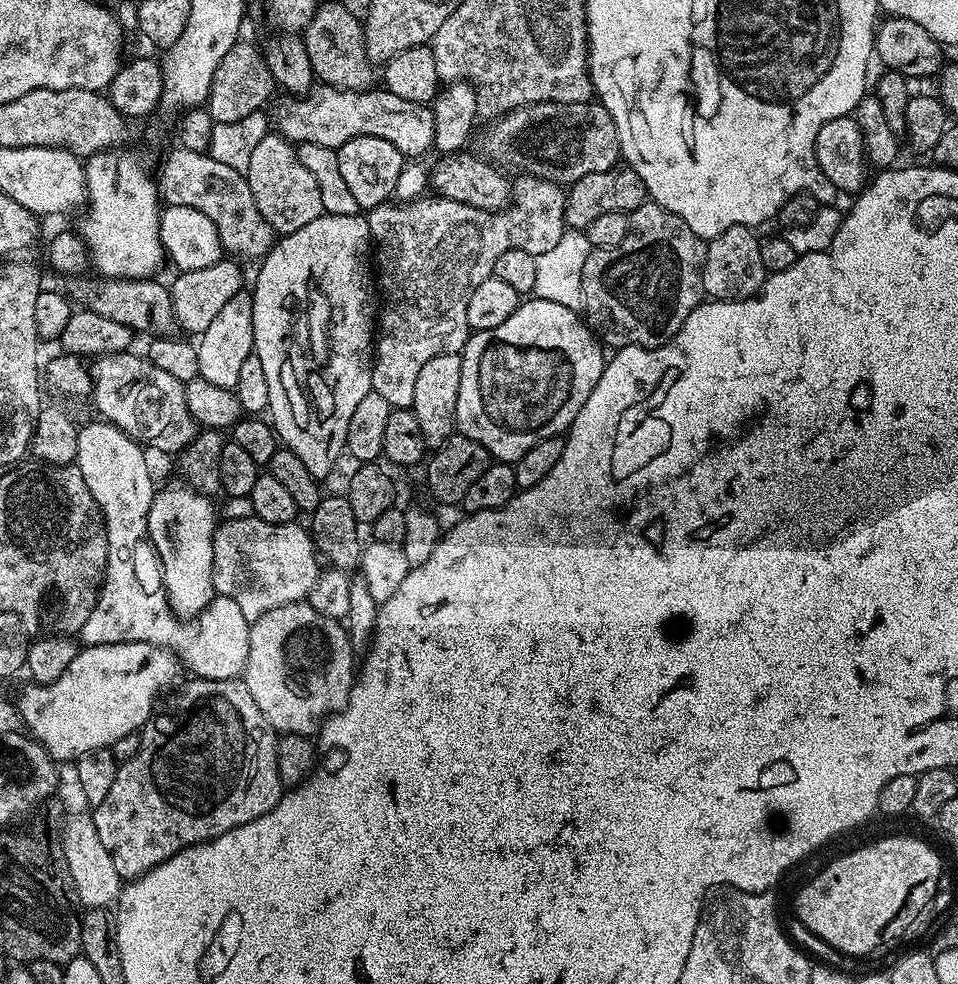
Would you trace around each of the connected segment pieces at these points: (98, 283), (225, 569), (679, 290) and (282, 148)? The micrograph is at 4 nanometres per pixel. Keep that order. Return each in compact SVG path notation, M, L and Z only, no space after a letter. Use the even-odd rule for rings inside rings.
M86 278L73 279L71 281L73 284L66 288L67 295L83 311L102 314L102 318L111 318L114 322L122 322L122 326L131 328L133 333L145 332L145 337L148 338L177 335L174 302L167 283L159 284L159 279L156 278L142 280L84 279Z
M255 515L237 521L223 521L212 535L212 587L215 595L230 598L250 622L262 618L262 614L270 610L278 610L278 606L301 603L320 575L322 564L309 529L298 525L296 522L267 524Z
M655 202L638 206L629 215L626 238L618 246L593 248L586 266L582 266L582 312L588 327L612 350L630 346L658 348L673 340L705 295L702 270L707 249L705 237L694 234L678 214Z
M268 134L258 142L258 146L254 148L254 152L250 156L246 175L250 194L254 196L254 202L262 218L272 227L273 233L287 234L294 230L302 230L302 226L314 222L314 218L325 215L322 206L322 190L318 190L318 182L314 178L314 174L310 174L310 170L306 170L306 166L302 166L292 141L284 139L283 136Z

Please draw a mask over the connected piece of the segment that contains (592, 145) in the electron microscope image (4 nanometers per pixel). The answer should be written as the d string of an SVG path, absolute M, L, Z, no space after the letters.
M553 100L527 104L510 110L505 116L497 116L487 127L482 152L491 163L504 170L517 168L517 173L537 176L561 186L570 186L576 180L586 178L586 174L598 174L598 170L615 168L622 160L614 118L610 118L610 110L606 110L606 106L592 100L573 104L559 104Z

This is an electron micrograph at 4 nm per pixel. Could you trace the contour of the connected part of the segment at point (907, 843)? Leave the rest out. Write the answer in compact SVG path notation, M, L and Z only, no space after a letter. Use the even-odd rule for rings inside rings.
M888 836L885 840L876 840L873 844L864 844L861 848L856 848L853 852L848 852L845 856L840 856L837 860L832 860L800 893L796 896L796 916L821 940L824 944L829 944L836 952L845 952L848 956L864 956L867 952L872 952L875 948L881 949L884 946L886 934L896 933L903 935L908 927L912 928L916 924L916 917L922 909L928 906L935 896L936 888L939 886L939 878L942 873L940 867L940 856L924 840L919 840L916 836Z

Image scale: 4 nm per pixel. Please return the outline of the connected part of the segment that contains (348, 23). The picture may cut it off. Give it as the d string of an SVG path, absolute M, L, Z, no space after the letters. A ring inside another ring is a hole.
M338 2L321 3L310 22L303 28L302 39L306 54L310 54L313 77L319 83L355 92L363 92L373 87L374 65L368 56L368 46L364 42L364 24L361 17L350 14L346 6Z

